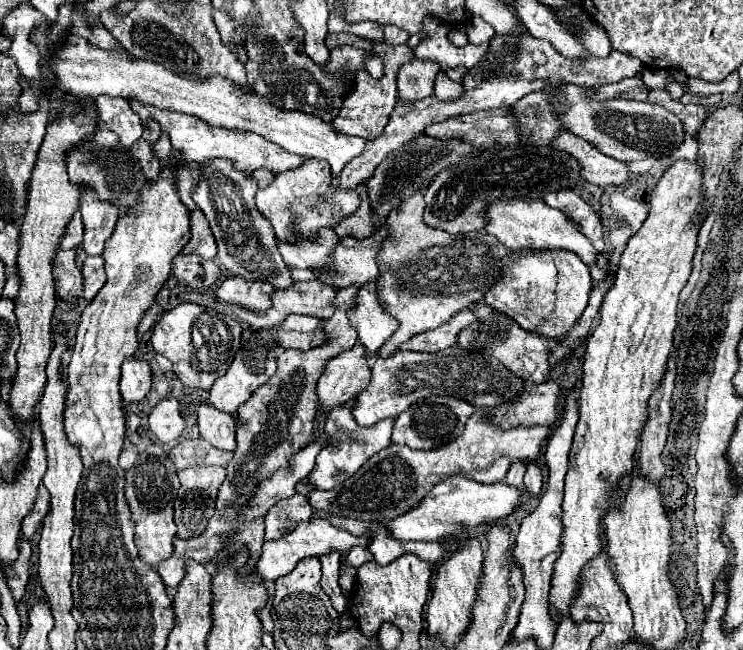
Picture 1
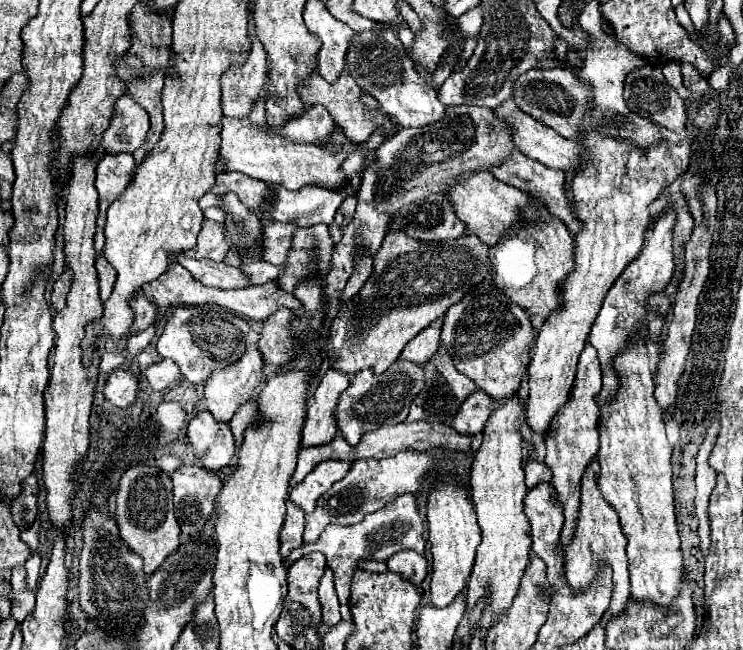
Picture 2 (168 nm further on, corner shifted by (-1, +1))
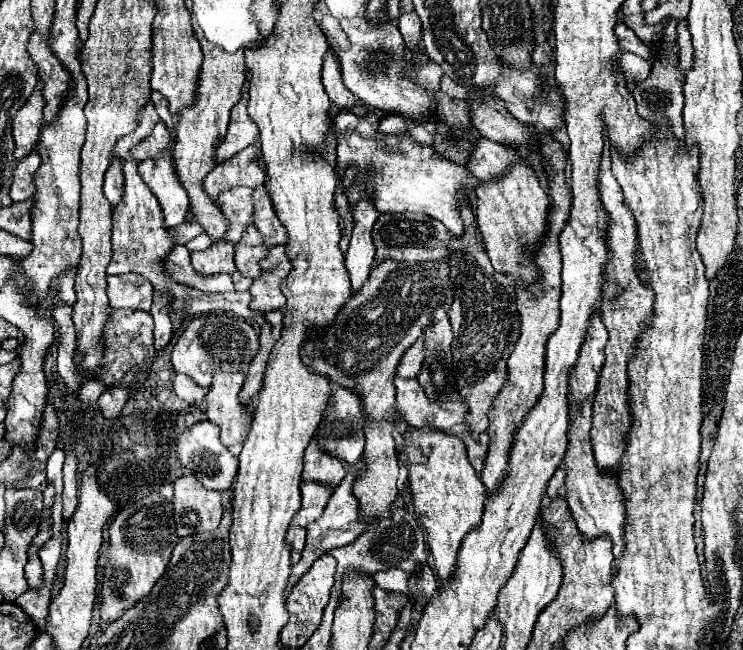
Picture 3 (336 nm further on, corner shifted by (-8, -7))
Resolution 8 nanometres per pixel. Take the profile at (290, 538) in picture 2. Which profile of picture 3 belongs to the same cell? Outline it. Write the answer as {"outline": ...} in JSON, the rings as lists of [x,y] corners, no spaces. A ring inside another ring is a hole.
{"outline":[[[291,526],[285,538],[289,540],[289,546],[291,546],[291,562],[297,564],[299,558],[301,558],[301,552],[305,548],[305,528]]]}

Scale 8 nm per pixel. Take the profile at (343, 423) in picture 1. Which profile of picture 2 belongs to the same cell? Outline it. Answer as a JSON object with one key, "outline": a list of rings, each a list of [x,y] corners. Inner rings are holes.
{"outline":[[[324,460],[322,464],[318,464],[296,488],[292,488],[290,492],[290,500],[296,502],[306,514],[314,510],[316,500],[338,480],[342,480],[342,476],[346,476],[346,472],[350,470],[352,462],[350,460]]]}

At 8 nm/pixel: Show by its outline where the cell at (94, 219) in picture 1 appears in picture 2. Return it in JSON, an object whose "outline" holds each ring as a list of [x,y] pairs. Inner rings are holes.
{"outline":[[[104,154],[104,158],[96,166],[96,190],[98,190],[98,220],[96,220],[96,236],[94,248],[102,252],[104,248],[104,222],[106,222],[106,208],[126,190],[128,182],[132,180],[132,170],[136,162],[132,154]]]}

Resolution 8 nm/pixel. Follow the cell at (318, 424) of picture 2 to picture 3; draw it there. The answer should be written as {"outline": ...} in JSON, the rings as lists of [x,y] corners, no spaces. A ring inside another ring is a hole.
{"outline":[[[311,440],[311,444],[305,450],[305,458],[303,458],[303,482],[321,482],[321,484],[333,484],[333,488],[337,488],[341,484],[341,480],[345,478],[345,468],[337,458],[327,456],[325,452],[319,450],[319,446],[315,444],[315,440]]]}

